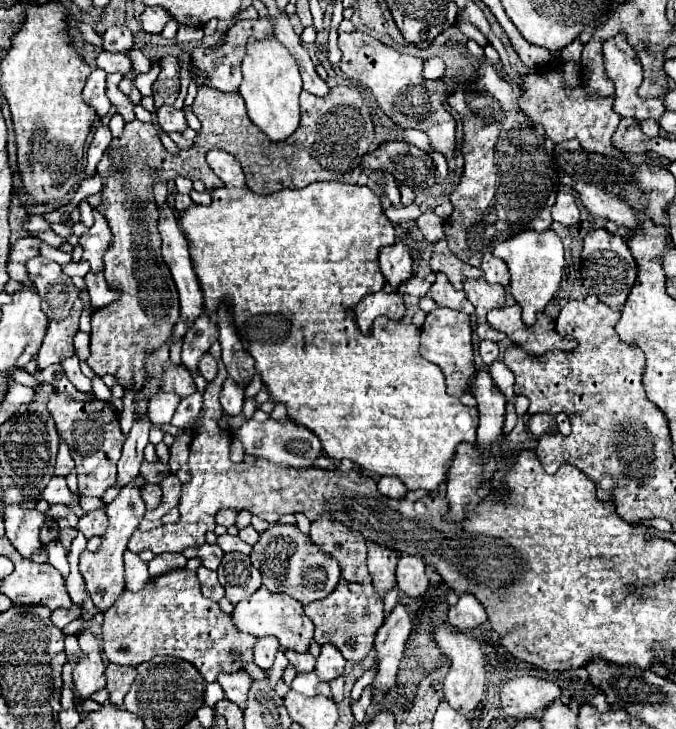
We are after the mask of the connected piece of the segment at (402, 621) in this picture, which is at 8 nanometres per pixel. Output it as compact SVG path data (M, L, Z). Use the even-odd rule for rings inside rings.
M397 604L395 610L385 618L385 624L377 630L375 636L375 656L377 656L377 676L371 682L373 694L389 692L395 686L399 662L403 658L407 630L411 630L411 618L403 604Z

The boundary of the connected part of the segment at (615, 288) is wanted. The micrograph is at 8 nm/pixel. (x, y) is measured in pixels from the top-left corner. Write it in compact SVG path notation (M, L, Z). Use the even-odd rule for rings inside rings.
M607 230L589 232L583 240L581 278L583 278L583 286L587 288L589 294L595 294L603 304L607 304L611 308L621 308L637 278L637 264L627 248L625 238L613 236Z

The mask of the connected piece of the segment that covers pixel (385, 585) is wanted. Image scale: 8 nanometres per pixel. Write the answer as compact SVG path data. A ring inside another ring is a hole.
M369 544L369 574L373 576L373 588L379 598L383 598L391 588L397 586L395 580L395 566L397 566L397 552L387 550L383 546Z

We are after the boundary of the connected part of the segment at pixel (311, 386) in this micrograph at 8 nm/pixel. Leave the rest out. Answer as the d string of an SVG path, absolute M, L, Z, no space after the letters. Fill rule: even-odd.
M211 150L207 154L207 164L211 166L211 170L215 174L221 174L221 180L225 186L211 190L211 204L209 206L193 204L179 218L179 224L183 226L185 238L189 240L189 250L191 250L195 274L197 274L199 284L201 284L203 308L209 314L213 314L216 313L220 304L225 303L229 306L235 332L241 338L245 350L255 358L257 372L259 372L263 386L267 388L271 400L285 404L287 416L295 424L301 424L303 428L317 434L317 438L321 440L321 446L329 458L333 458L333 460L347 458L351 462L357 462L361 468L375 472L379 476L397 476L409 490L421 488L427 492L435 492L437 486L445 478L449 462L455 454L455 446L463 440L475 444L475 432L477 432L479 418L477 418L477 408L467 408L459 402L459 398L453 398L447 394L441 368L427 362L425 358L421 358L421 354L419 354L419 328L417 326L403 324L403 322L379 322L379 326L373 326L371 334L361 334L357 324L355 324L353 310L355 310L357 302L369 292L379 292L385 284L385 278L379 270L379 260L377 260L379 248L391 246L395 242L393 224L383 216L379 198L367 186L341 184L341 182L313 182L301 190L281 190L281 192L275 192L269 196L259 196L245 186L241 164L231 154L221 152L221 150Z

